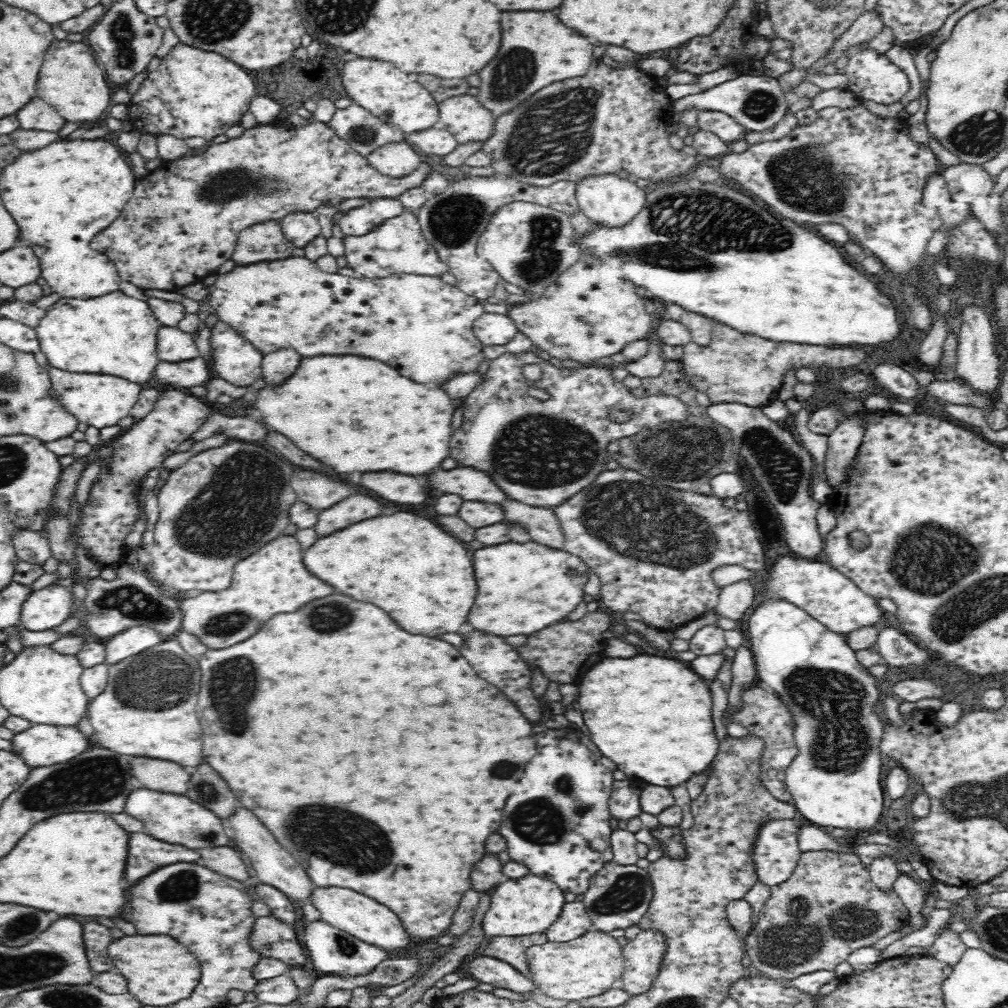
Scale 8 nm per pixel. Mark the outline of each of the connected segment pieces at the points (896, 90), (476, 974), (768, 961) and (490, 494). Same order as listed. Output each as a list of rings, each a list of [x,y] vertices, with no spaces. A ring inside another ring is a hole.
[[[862,50],[848,60],[848,86],[856,98],[878,104],[892,104],[902,100],[910,90],[906,74],[894,66],[884,54]]]
[[[482,955],[468,962],[468,972],[479,982],[510,988],[514,992],[530,992],[535,987],[528,976],[524,976],[511,964]]]
[[[816,850],[801,853],[794,872],[786,882],[771,888],[763,913],[754,930],[744,938],[745,952],[768,979],[792,980],[817,970],[833,970],[846,962],[857,948],[872,946],[880,938],[908,925],[908,909],[895,892],[883,892],[871,880],[869,871],[853,853]]]
[[[454,468],[454,470],[438,470],[430,476],[430,488],[442,494],[460,494],[464,500],[480,500],[502,504],[508,496],[498,488],[492,478],[474,468]]]

